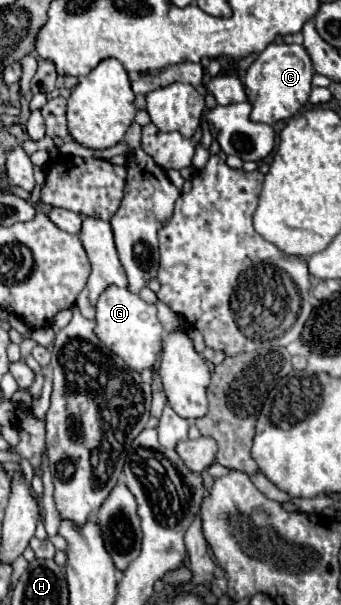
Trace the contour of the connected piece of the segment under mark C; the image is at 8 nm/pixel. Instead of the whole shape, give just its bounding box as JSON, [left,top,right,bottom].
[244,44,314,124]

